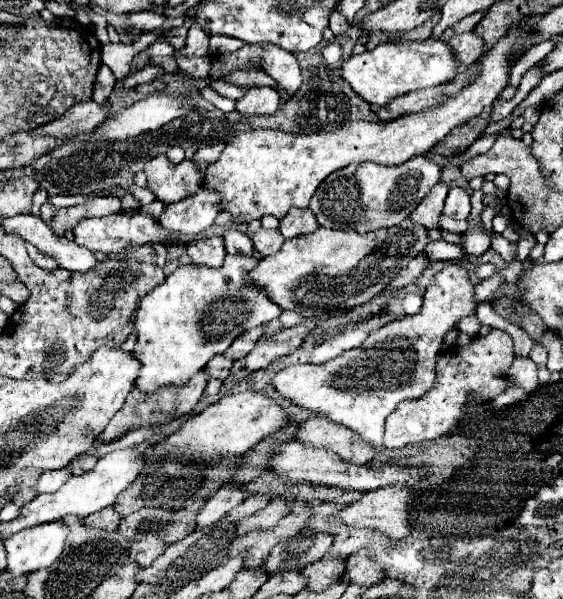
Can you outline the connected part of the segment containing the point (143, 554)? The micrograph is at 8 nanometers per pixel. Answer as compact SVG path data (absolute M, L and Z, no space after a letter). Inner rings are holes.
M144 534L142 538L138 538L132 548L130 548L130 560L136 560L140 566L148 566L158 554L162 554L166 550L166 542L163 537L156 534Z

